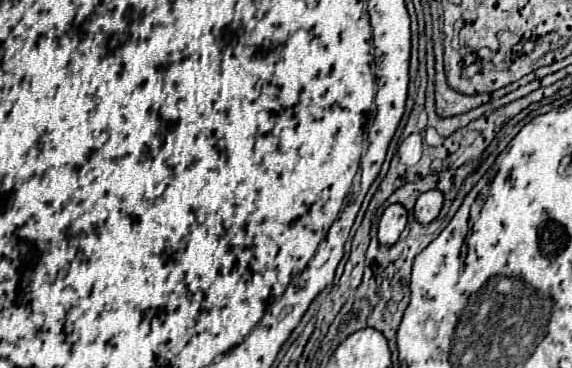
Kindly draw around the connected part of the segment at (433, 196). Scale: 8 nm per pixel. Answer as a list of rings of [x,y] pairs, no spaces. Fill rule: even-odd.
[[[428,190],[428,192],[420,194],[418,200],[416,200],[416,206],[414,206],[416,220],[420,224],[430,224],[438,216],[438,212],[442,208],[442,200],[444,198],[442,198],[440,190]]]

